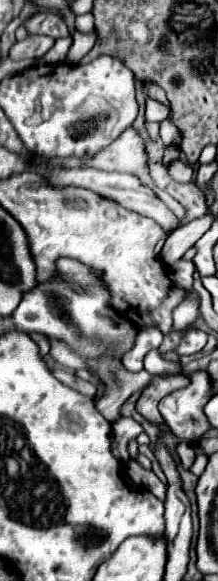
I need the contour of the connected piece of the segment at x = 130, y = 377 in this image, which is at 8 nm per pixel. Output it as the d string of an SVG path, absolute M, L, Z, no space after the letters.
M94 358L86 360L92 374L104 384L104 392L96 396L94 404L96 410L114 424L120 418L122 404L140 388L144 388L150 382L150 374L146 370L142 372L130 372L120 362L112 362L112 358Z

